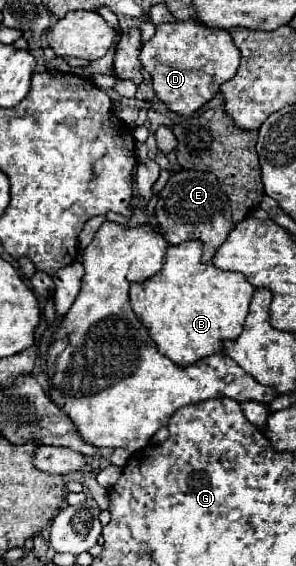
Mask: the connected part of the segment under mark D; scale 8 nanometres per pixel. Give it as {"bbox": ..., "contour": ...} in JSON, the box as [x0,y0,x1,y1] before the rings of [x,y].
{"bbox":[140,19,240,115],"contour":[[[186,19],[158,25],[154,37],[140,49],[140,63],[152,75],[158,99],[174,113],[190,115],[210,101],[222,83],[234,77],[240,65],[240,51],[228,31]]]}

